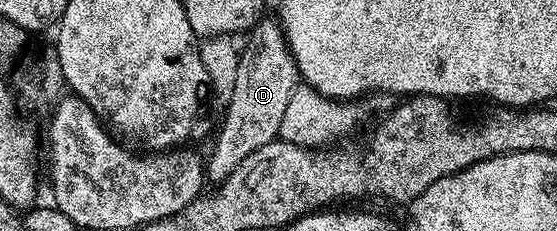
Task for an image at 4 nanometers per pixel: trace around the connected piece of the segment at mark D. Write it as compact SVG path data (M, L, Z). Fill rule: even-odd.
M275 19L264 20L248 36L240 48L238 75L230 102L223 109L224 122L212 144L212 153L206 156L206 176L209 181L223 182L238 170L238 162L266 146L266 142L280 135L282 118L290 106L290 98L298 87L298 73L292 51L284 37L284 29Z

